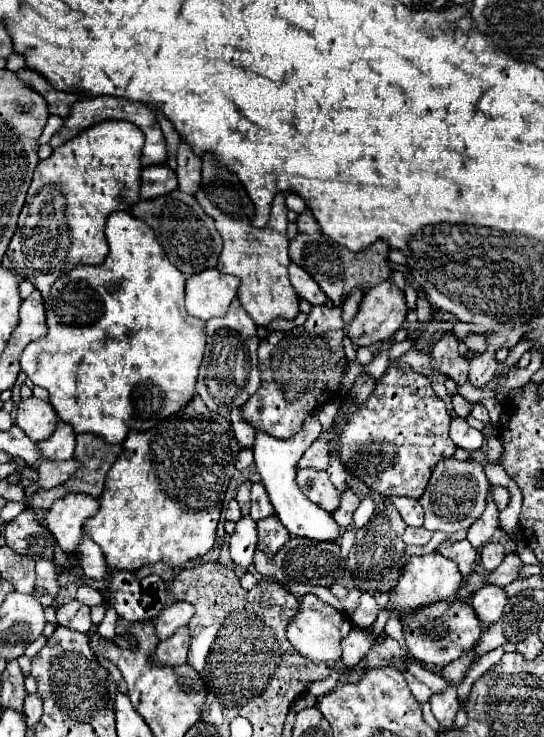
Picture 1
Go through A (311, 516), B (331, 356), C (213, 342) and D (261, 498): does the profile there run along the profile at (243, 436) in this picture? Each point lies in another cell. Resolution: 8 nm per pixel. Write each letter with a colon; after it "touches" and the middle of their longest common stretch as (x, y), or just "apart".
A: touches (254, 437)
B: touches (243, 418)
C: touches (233, 408)
D: apart

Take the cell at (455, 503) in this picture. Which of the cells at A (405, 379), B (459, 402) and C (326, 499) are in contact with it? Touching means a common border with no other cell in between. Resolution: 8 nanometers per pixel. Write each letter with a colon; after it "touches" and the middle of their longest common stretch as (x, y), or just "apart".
A: touches (431, 473)
B: apart
C: apart

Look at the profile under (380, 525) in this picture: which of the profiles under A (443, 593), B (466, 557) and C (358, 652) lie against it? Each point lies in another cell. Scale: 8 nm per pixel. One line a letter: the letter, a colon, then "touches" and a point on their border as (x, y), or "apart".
A: touches (401, 572)
B: apart
C: apart

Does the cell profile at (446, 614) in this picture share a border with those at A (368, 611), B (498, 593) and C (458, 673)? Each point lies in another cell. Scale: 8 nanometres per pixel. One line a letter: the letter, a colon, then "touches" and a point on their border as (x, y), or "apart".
A: apart
B: touches (475, 614)
C: touches (447, 663)

